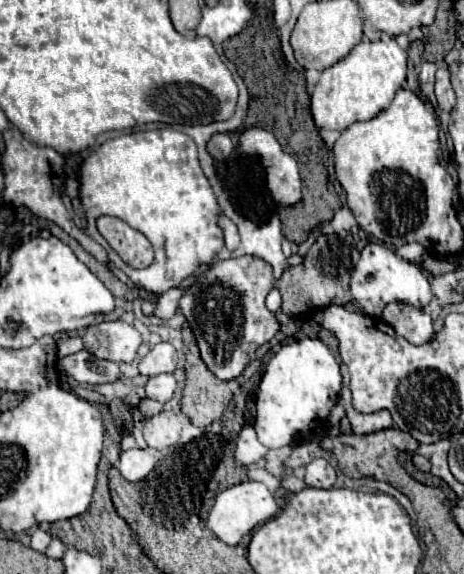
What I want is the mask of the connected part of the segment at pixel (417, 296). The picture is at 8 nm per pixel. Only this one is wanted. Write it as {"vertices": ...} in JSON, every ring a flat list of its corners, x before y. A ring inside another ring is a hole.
{"vertices":[[367,244,363,248,361,258,351,272,349,286,351,286,351,294,353,294,355,302,359,304,359,308,373,318,381,318,383,308,389,302,405,302,419,310,431,302,431,286,429,286,427,278,421,274,419,266,409,260,399,258,397,254,393,254,391,250,387,250,381,244]]}

